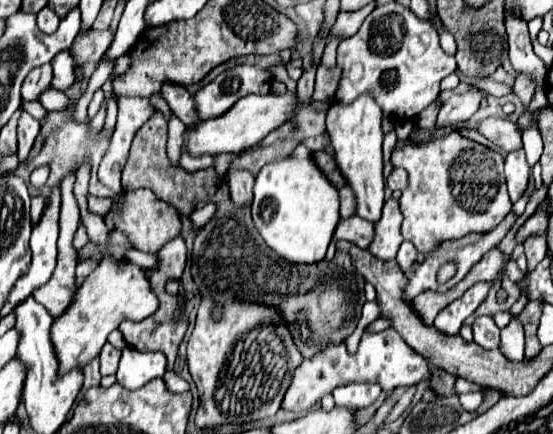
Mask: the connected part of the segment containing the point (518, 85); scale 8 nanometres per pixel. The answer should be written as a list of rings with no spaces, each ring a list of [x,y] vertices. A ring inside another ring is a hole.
[[[516,77],[516,83],[514,83],[514,89],[512,91],[520,97],[520,101],[524,105],[524,111],[526,111],[528,105],[530,105],[530,101],[532,101],[532,97],[534,97],[532,81],[528,81],[526,77]]]

